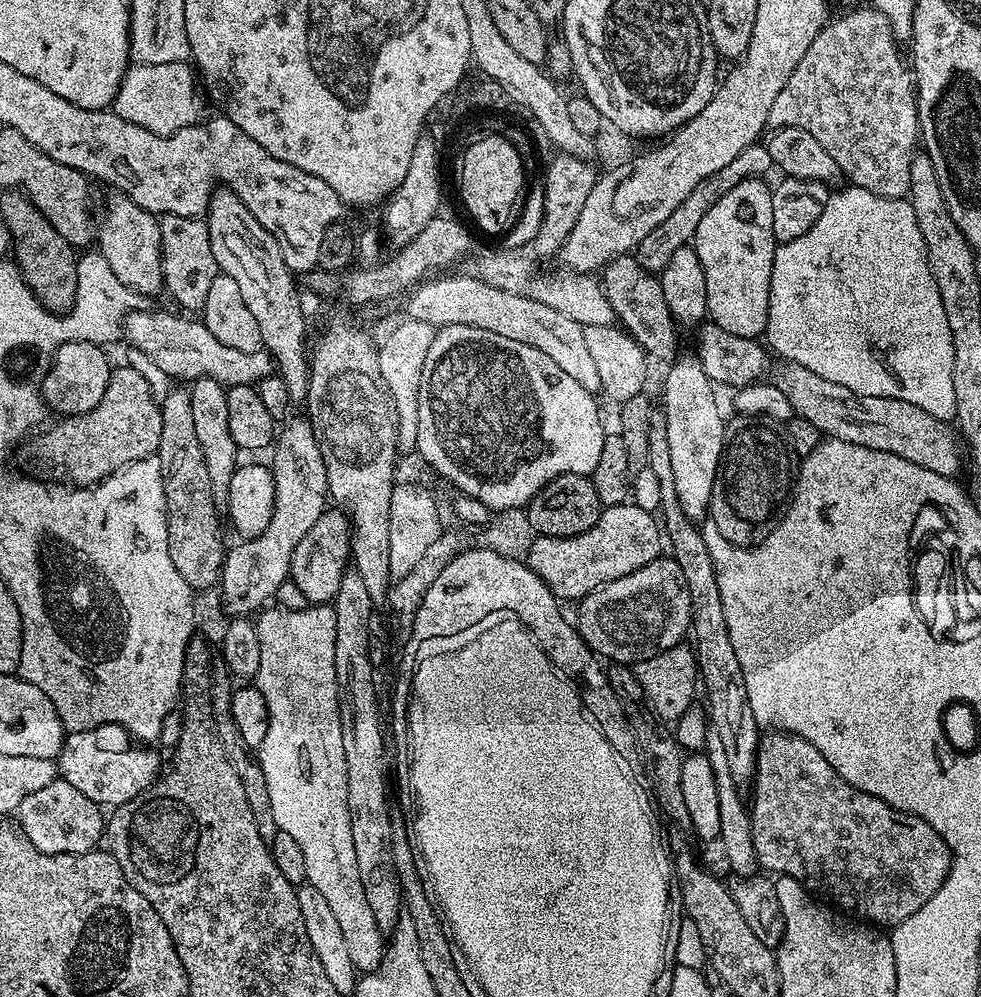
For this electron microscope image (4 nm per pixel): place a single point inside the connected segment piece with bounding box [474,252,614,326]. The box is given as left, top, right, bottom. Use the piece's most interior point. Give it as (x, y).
(579, 296)

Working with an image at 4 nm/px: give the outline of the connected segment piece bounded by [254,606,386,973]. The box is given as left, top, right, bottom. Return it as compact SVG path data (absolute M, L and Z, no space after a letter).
M279 606L269 607L259 613L255 621L258 642L262 646L262 662L258 666L258 674L254 678L255 687L266 698L270 726L266 730L266 738L262 738L262 746L258 749L258 759L262 766L262 774L266 778L266 791L270 794L270 810L274 810L274 822L277 829L294 837L294 842L302 849L302 858L306 858L306 880L326 897L330 911L336 917L346 938L346 947L350 950L350 962L361 972L373 972L382 962L385 933L380 931L378 922L374 922L374 914L366 902L366 893L362 891L362 878L358 878L358 858L354 858L354 838L350 834L350 810L346 802L346 750L342 750L342 722L340 721L340 703L338 702L338 682L334 674L334 614L328 606L309 606L285 610Z

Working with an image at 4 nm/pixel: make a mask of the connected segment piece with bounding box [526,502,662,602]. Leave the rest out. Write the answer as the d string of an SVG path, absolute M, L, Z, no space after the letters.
M625 502L604 508L598 522L577 536L558 538L537 535L530 546L526 563L561 602L579 602L586 594L598 590L603 584L626 578L634 570L642 570L661 555L662 528L657 517L642 510L636 503Z

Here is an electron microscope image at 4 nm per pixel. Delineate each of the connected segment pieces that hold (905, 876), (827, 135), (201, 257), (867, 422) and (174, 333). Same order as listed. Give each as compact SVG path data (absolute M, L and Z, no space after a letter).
M768 730L761 735L751 792L750 817L757 865L768 874L794 877L809 892L821 892L825 901L833 900L828 902L841 913L851 914L869 925L895 926L922 910L952 869L952 852L928 823L890 807L882 798L874 798L874 794L850 786L806 738L792 732Z
M871 6L856 8L853 12L846 13L841 20L835 20L824 25L824 29L817 34L814 42L810 42L810 50L806 50L802 62L798 62L798 66L794 66L794 74L790 74L790 82L786 82L786 86L782 86L782 94L778 94L778 98L774 98L774 106L770 106L769 125L773 129L801 128L814 134L814 138L818 138L818 142L822 142L826 154L830 154L830 158L834 158L834 162L840 167L843 179L848 179L846 181L849 185L856 185L862 190L872 191L873 194L885 196L887 199L907 197L910 190L910 166L913 158L918 154L920 134L920 123L916 117L916 86L909 61L906 59L905 53L904 56L900 53L901 45L894 38L886 14L882 14L877 8Z
M164 214L159 217L159 222L160 257L167 295L172 295L177 309L188 314L199 313L206 302L206 294L209 293L210 286L218 275L214 250L210 250L210 230L207 219L198 216Z
M791 362L778 364L776 373L774 373L775 368L771 373L771 382L786 394L786 399L793 407L795 415L812 422L821 434L835 440L866 446L875 452L898 454L898 458L906 458L906 462L914 462L926 470L934 470L934 474L942 474L949 478L957 475L955 472L960 468L962 440L957 429L949 421L931 416L929 412L922 410L922 406L914 406L914 402L885 396L863 396L846 386L838 386L838 382L830 382L830 378L822 378L822 374L814 374L814 370L806 370L806 366L798 366Z
M130 312L124 319L122 336L125 341L128 339L127 343L131 347L142 350L146 358L152 359L161 370L166 370L173 381L193 382L200 378L212 378L225 386L256 386L260 380L273 375L274 360L267 351L243 352L222 346L222 342L218 342L218 338L206 330L203 319L172 312Z

